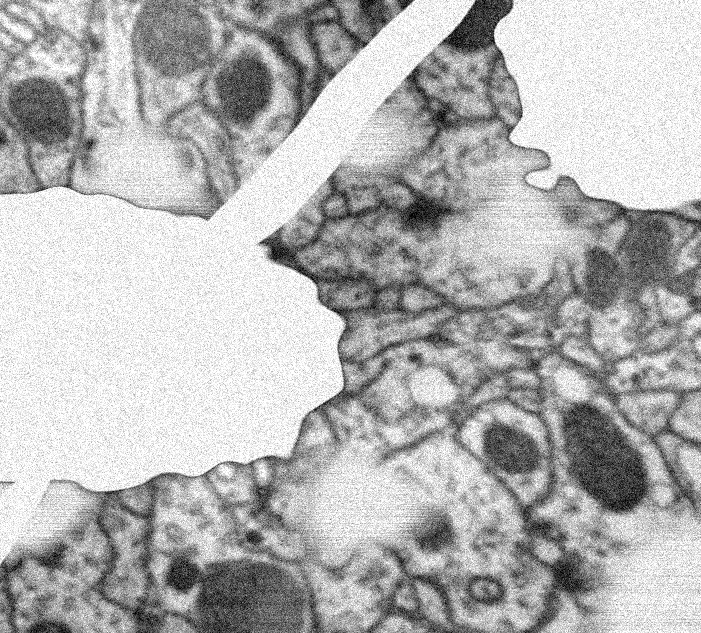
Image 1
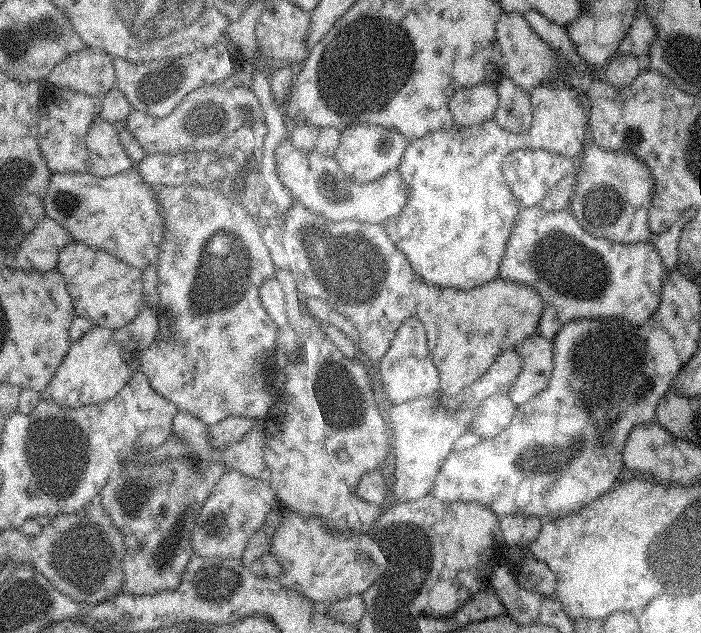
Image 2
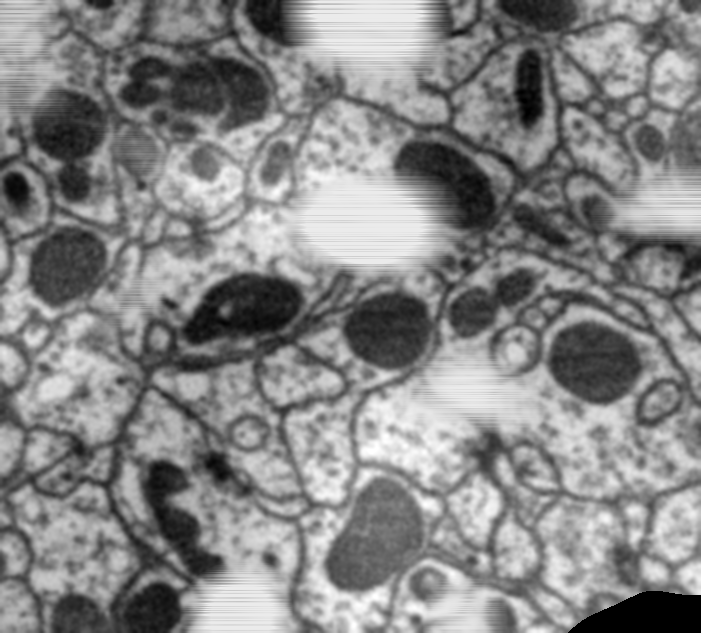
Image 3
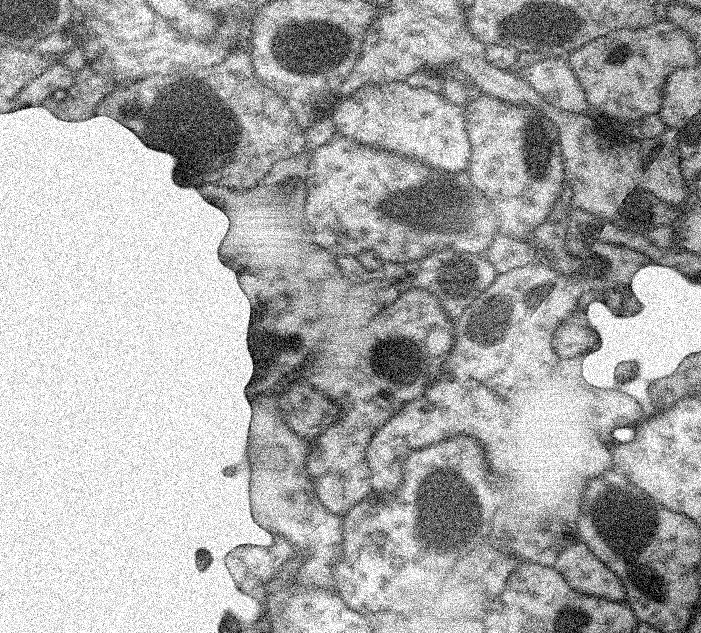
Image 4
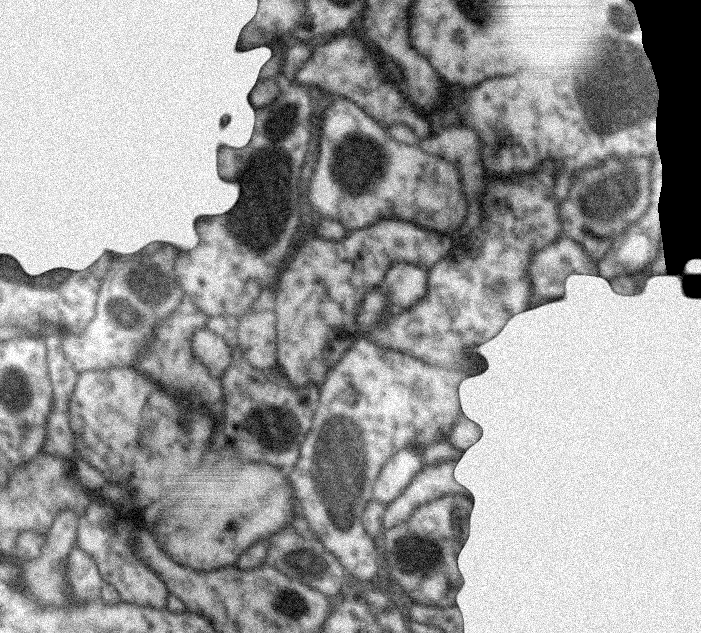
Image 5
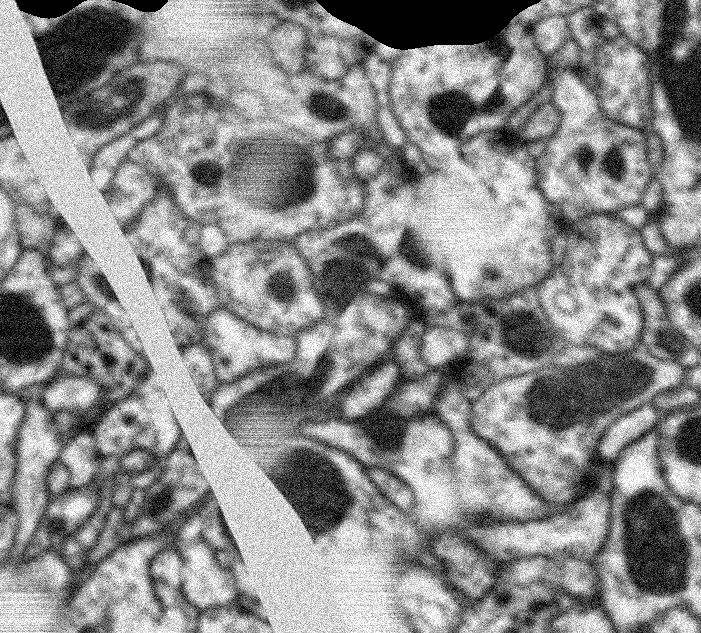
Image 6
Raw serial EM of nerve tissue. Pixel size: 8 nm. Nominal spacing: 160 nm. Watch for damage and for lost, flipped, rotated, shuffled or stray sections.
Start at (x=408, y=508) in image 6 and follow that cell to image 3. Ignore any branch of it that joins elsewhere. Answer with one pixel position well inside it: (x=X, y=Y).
(x=402, y=426)

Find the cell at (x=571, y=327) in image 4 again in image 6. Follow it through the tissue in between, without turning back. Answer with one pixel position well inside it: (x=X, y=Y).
(x=628, y=429)

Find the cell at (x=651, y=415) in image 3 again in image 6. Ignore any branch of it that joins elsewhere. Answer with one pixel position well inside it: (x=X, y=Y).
(x=663, y=555)

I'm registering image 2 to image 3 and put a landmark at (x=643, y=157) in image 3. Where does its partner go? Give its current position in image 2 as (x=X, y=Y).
(x=171, y=81)

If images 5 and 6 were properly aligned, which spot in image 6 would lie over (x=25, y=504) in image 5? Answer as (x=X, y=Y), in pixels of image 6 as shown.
(x=546, y=70)

